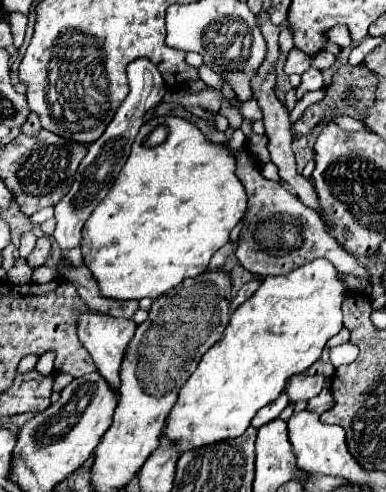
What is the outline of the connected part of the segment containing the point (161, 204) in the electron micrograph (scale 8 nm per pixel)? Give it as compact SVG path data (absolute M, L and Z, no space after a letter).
M155 117L147 121L123 165L113 189L87 219L81 235L83 263L97 279L101 297L109 299L157 299L187 277L197 277L209 265L209 257L229 241L231 229L247 209L247 193L235 175L235 157L221 145L209 143L189 121L179 117Z

